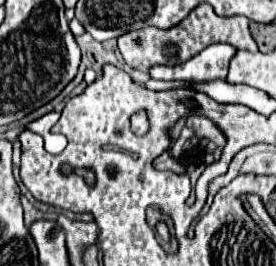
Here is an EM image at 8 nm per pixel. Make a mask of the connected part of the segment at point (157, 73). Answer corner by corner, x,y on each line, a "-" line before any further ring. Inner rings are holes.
225,43
209,45
207,49
197,53
197,57
191,57
189,61
185,61
185,65
175,65
175,67
155,65
153,69
149,69
149,77
157,79
157,81
225,79
227,69
229,69
229,61
233,55
235,55
235,49
231,45
225,45

